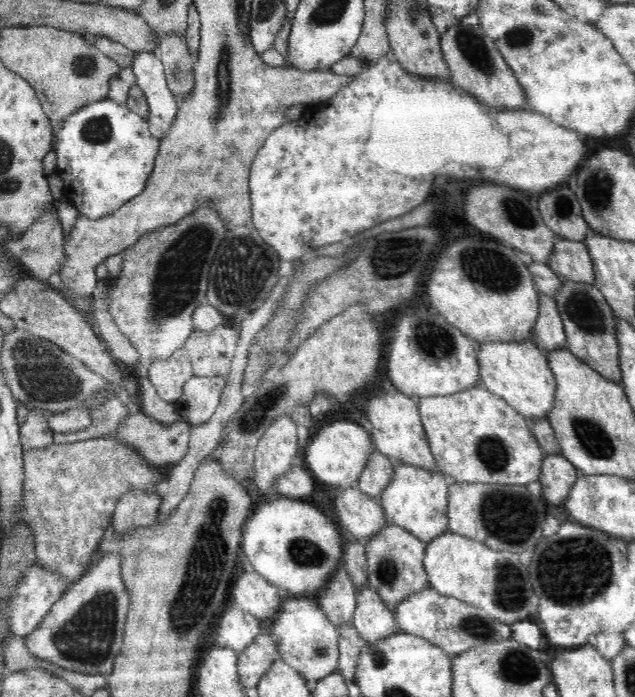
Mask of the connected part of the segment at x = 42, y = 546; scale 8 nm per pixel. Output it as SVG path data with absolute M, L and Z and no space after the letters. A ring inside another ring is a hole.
M94 437L75 443L52 443L44 448L26 449L24 459L24 492L22 492L22 517L35 540L36 562L42 569L60 575L68 585L78 583L90 570L104 532L113 524L112 514L118 500L128 490L157 492L167 480L164 469L148 463L132 445L118 441L118 437Z

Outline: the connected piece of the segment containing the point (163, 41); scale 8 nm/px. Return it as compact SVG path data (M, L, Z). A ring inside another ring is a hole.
M176 33L160 36L157 53L164 65L168 87L179 106L182 106L194 88L193 57L187 44Z

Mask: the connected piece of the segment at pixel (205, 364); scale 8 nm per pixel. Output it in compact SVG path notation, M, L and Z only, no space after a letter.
M222 324L218 328L214 328L212 332L200 332L199 330L192 330L188 336L188 340L181 350L175 351L168 360L156 360L150 366L148 372L148 379L162 400L169 403L177 402L178 398L184 392L184 384L192 378L192 376L214 377L223 376L228 378L232 367L232 360L237 352L239 344L239 332L233 327Z

